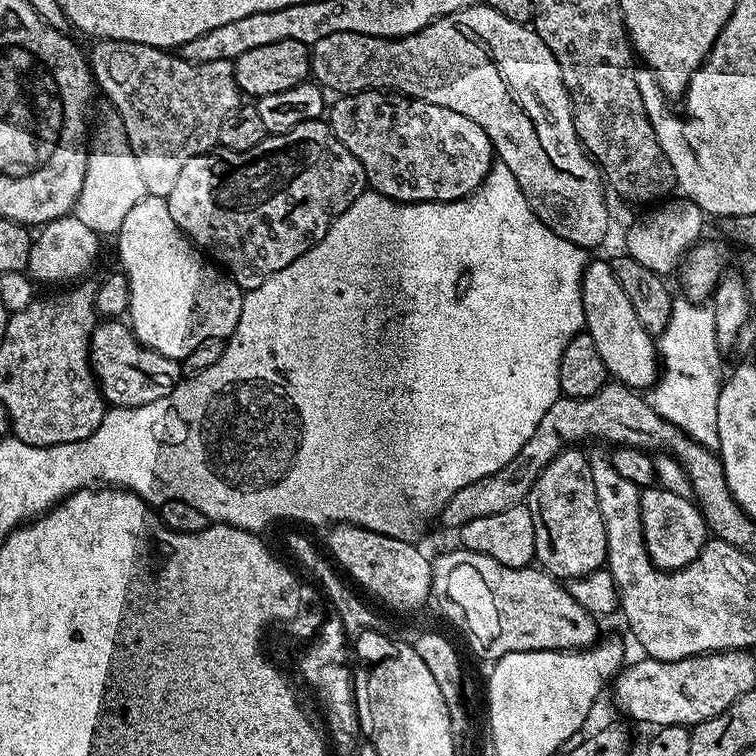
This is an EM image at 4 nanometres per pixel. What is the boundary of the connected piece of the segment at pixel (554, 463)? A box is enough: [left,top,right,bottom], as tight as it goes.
[526,446,608,582]

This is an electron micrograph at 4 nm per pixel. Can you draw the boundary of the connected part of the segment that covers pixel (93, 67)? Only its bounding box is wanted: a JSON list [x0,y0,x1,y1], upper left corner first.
[90,40,242,197]

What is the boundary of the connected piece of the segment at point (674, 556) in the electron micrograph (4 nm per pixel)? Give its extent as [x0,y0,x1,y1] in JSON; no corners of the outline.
[640,486,710,570]

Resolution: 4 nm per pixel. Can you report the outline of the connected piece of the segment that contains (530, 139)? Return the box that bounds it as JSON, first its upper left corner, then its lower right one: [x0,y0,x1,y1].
[310,2,607,250]

